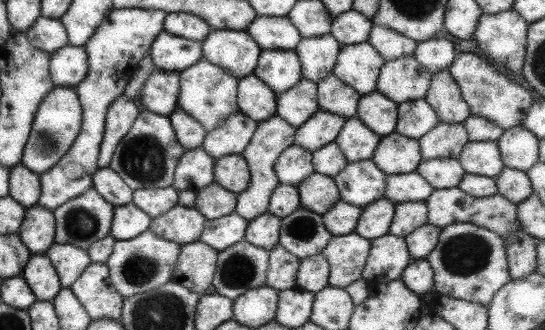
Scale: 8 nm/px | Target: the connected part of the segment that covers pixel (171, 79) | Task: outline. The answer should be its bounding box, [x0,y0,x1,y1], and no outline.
[138,67,178,116]

